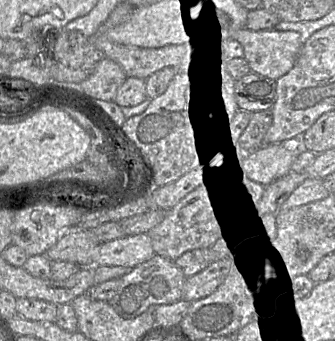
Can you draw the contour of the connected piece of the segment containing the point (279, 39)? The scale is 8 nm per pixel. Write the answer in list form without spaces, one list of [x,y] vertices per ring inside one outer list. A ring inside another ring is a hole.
[[[245,28],[234,34],[232,39],[242,45],[244,59],[248,63],[251,73],[274,81],[293,68],[302,47],[300,34],[295,31],[277,31],[275,29],[252,31]]]

